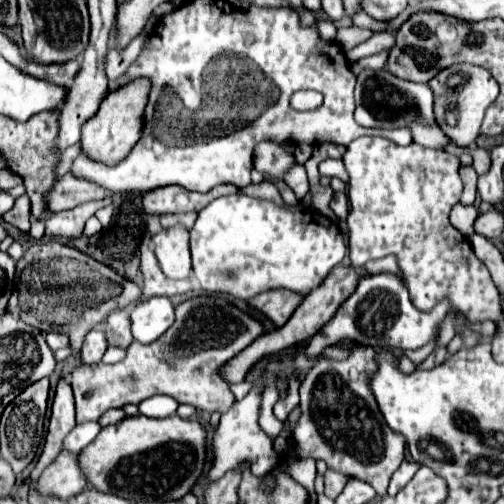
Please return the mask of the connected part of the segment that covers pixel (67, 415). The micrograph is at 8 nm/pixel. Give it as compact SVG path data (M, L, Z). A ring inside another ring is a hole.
M62 378L58 382L56 396L54 396L54 402L52 402L52 416L50 416L46 444L44 444L42 456L40 456L36 468L32 470L32 476L30 476L32 484L36 484L36 480L44 472L44 468L48 468L48 464L52 464L52 460L56 460L56 456L62 452L64 438L72 432L74 426L76 426L76 420L74 420L74 396L72 396L72 388L70 388L68 380Z

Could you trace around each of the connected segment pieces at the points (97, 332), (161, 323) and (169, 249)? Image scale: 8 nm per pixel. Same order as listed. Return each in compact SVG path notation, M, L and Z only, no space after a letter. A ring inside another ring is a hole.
M94 328L86 334L84 338L84 346L82 346L82 362L84 364L98 364L104 356L108 348L108 342L106 342L106 336L104 336L104 330L102 328Z
M154 296L154 298L148 298L142 304L138 304L130 312L134 338L142 344L148 344L148 342L154 342L156 338L160 338L164 334L164 330L174 324L174 318L176 318L174 308L176 306L166 296Z
M172 226L156 234L154 238L154 254L166 278L186 280L192 274L190 248L188 248L188 232L182 226Z

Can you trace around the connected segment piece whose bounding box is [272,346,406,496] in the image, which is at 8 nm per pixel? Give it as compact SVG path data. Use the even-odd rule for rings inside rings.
M354 346L350 348L350 358L344 362L336 360L320 360L314 364L312 372L308 372L300 384L300 416L298 424L292 430L292 448L284 454L286 460L282 460L272 474L290 474L290 464L296 460L324 460L328 468L336 468L336 472L344 472L348 478L364 480L368 482L380 496L386 496L388 480L396 472L396 468L404 460L406 440L404 436L392 432L388 424L384 424L384 416L380 416L380 408L376 404L376 398L372 396L372 390L368 388L370 372L376 370L376 350L372 346Z

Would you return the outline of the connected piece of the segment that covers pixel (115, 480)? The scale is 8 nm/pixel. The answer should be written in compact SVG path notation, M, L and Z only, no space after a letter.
M142 414L126 416L124 420L102 428L96 440L80 452L80 464L88 484L100 492L110 492L130 502L180 500L192 492L206 468L206 426L202 420L180 418L178 414L168 418L148 418Z

